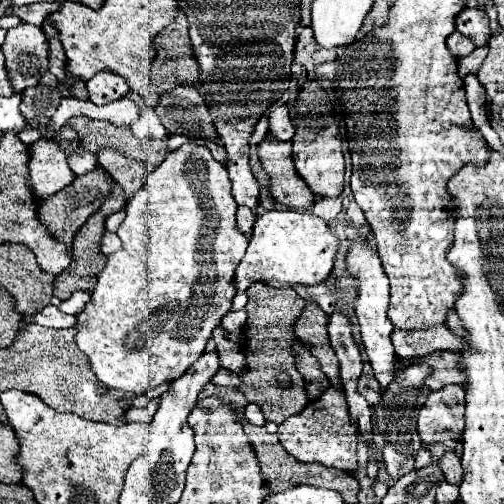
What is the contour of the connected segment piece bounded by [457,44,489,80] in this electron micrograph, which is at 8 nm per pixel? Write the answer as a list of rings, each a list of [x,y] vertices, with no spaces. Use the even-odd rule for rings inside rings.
[[[489,44],[483,46],[483,48],[477,48],[475,52],[471,52],[469,56],[463,56],[459,58],[459,68],[457,68],[457,74],[461,76],[461,80],[467,76],[467,74],[477,74],[477,70],[481,68],[485,56],[489,52]]]

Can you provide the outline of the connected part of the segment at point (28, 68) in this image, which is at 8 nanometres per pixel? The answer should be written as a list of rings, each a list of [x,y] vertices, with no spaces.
[[[19,24],[9,28],[1,50],[15,92],[39,84],[41,76],[49,70],[49,40],[41,26]]]

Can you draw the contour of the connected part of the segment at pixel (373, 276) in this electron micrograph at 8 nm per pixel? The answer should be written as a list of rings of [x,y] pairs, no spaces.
[[[355,240],[349,254],[347,254],[347,270],[351,274],[357,274],[357,280],[359,280],[359,296],[357,296],[355,314],[359,318],[361,338],[363,338],[363,344],[365,344],[365,350],[369,356],[369,364],[371,364],[373,374],[375,374],[377,382],[381,384],[381,388],[387,388],[395,380],[397,372],[401,370],[397,366],[399,358],[397,358],[393,344],[391,344],[391,338],[389,338],[393,332],[393,324],[387,318],[389,278],[383,272],[383,266],[381,266],[381,260],[379,260],[375,248],[369,242],[361,242],[361,240]]]

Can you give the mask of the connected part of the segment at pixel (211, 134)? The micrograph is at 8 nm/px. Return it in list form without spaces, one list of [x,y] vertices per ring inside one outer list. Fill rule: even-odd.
[[[175,86],[159,98],[155,108],[169,134],[221,142],[205,98],[195,86]]]

